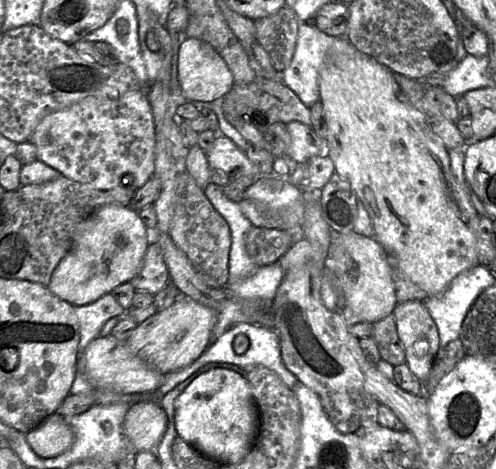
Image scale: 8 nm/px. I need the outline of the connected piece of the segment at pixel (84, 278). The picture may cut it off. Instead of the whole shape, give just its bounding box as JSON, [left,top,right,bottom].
[47,206,154,306]

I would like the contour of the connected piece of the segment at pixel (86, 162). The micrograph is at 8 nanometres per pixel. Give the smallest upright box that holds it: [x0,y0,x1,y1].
[27,90,156,190]

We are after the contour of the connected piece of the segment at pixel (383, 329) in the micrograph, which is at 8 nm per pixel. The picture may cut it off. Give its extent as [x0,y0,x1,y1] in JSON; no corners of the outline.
[371,314,406,367]

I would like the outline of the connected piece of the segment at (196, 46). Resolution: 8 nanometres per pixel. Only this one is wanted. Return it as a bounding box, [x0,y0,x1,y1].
[178,38,234,102]

